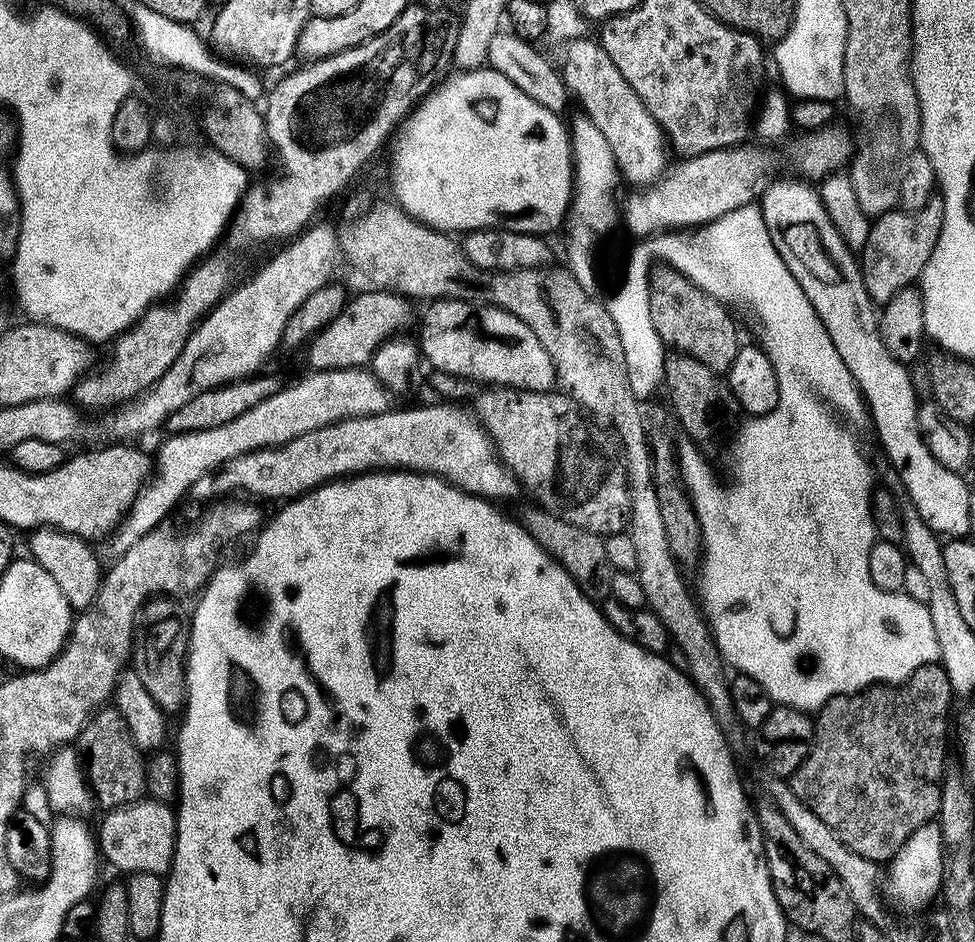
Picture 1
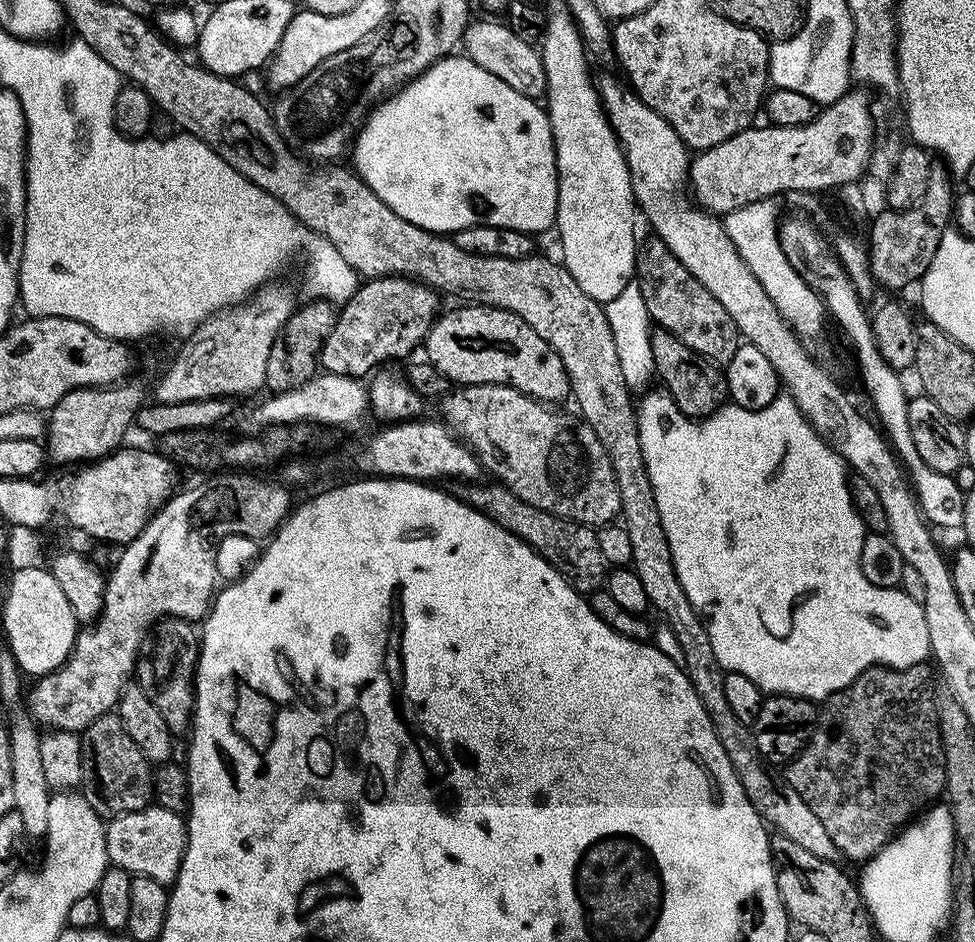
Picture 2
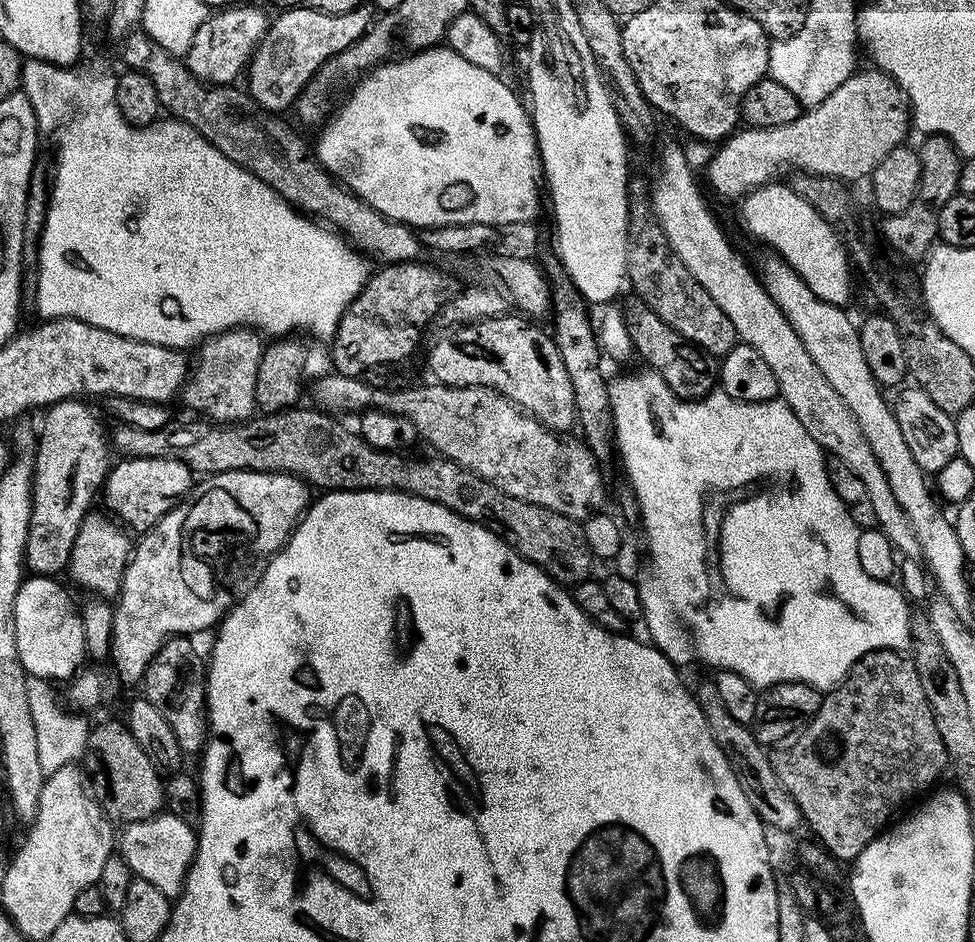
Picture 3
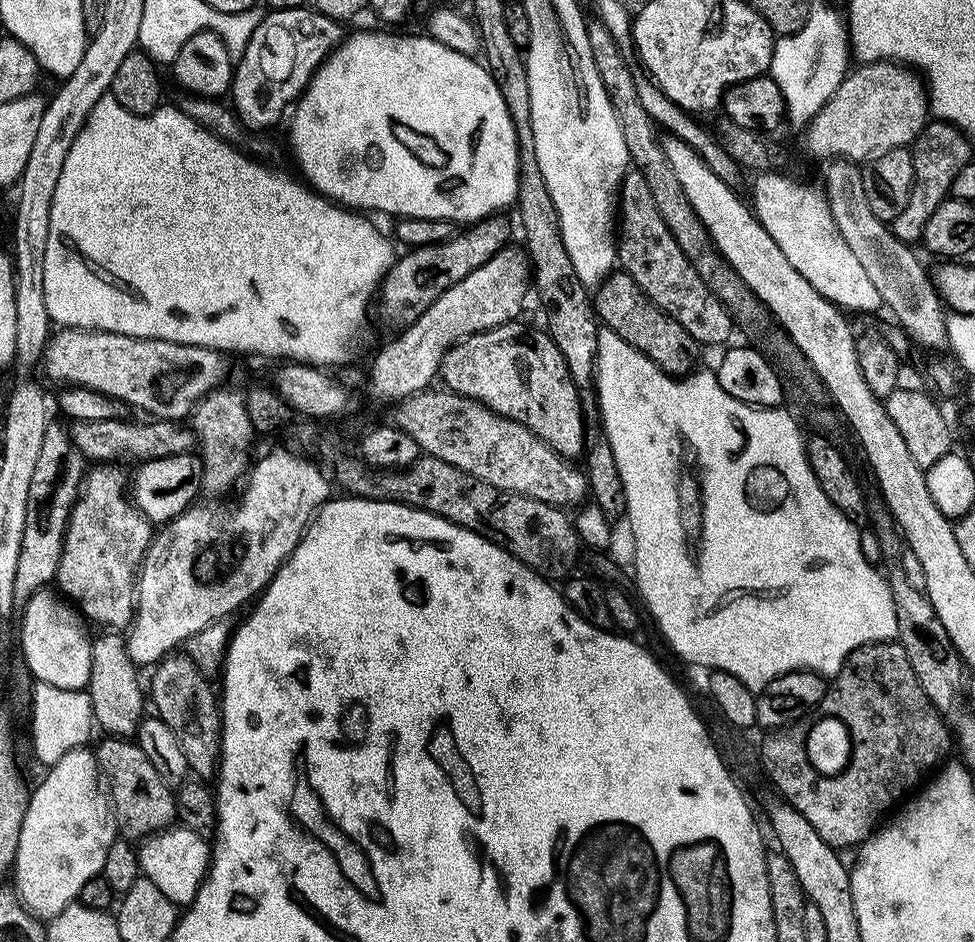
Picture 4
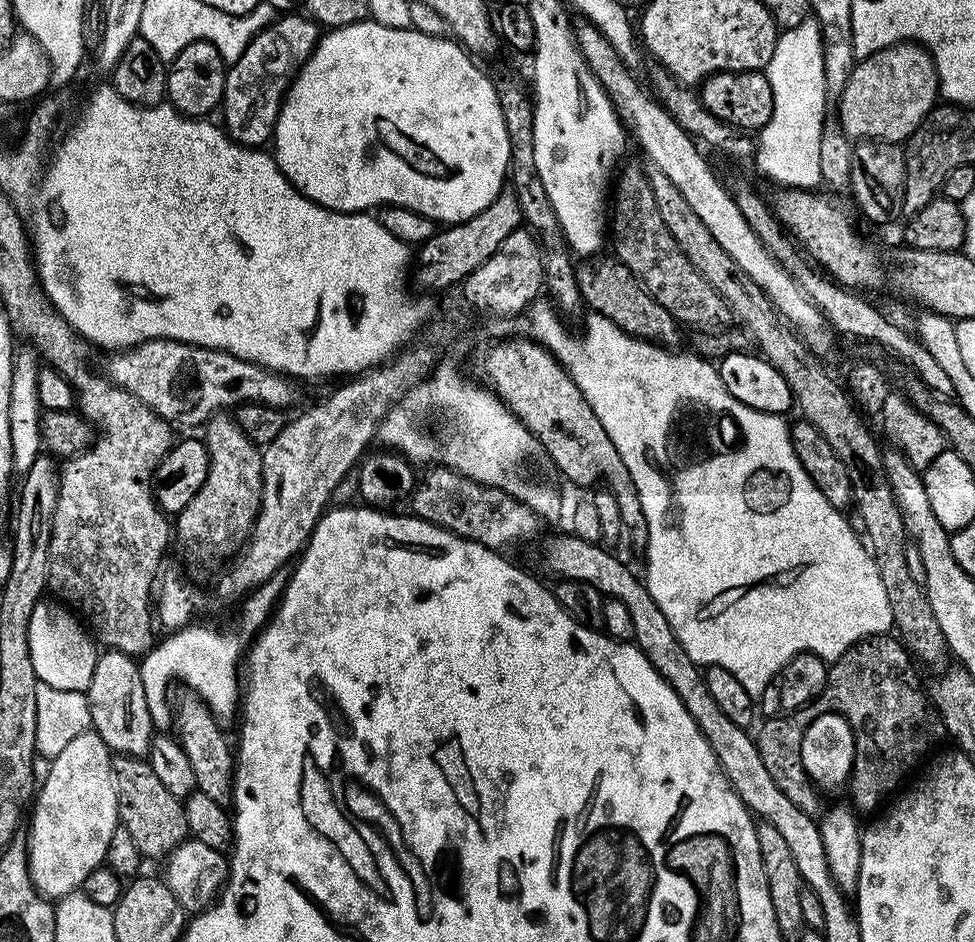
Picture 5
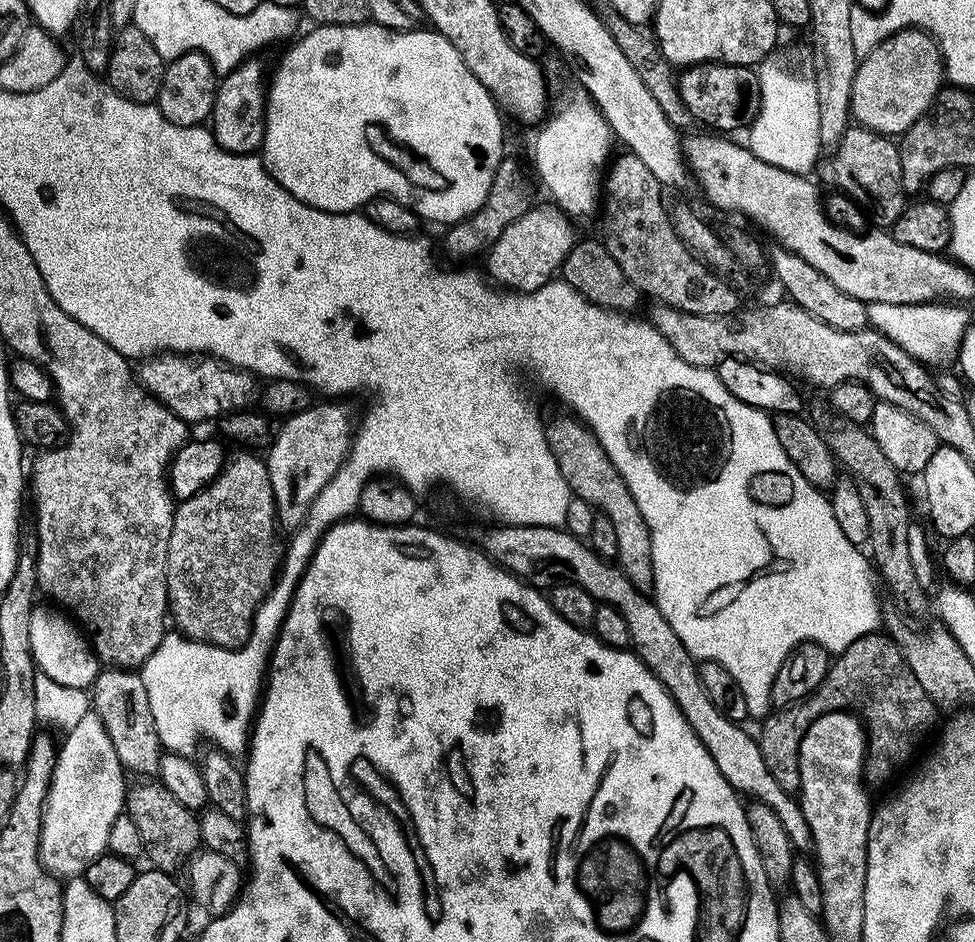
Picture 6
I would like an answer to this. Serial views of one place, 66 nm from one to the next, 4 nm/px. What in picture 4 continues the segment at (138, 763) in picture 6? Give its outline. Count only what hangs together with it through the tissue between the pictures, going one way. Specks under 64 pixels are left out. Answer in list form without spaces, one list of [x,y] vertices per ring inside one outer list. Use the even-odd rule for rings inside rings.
[[[100,634],[92,641],[90,650],[90,678],[87,693],[92,699],[95,723],[108,736],[135,737],[140,721],[146,715],[146,688],[140,685],[138,665],[130,658],[128,644],[120,634]]]

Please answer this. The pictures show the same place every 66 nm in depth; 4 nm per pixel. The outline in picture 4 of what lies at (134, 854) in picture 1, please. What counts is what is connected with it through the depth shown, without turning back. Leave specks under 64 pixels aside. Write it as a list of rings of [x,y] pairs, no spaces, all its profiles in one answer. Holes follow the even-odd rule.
[[[183,826],[165,828],[143,837],[138,844],[138,855],[143,879],[154,882],[154,886],[158,886],[158,890],[162,890],[162,894],[166,894],[166,898],[177,906],[194,902],[212,862],[209,841]]]

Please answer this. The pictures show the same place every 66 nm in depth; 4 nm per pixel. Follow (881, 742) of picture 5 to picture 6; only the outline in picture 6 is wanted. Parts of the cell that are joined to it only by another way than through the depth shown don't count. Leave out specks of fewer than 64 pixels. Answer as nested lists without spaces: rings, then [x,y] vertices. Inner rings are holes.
[[[883,631],[867,632],[862,638],[850,642],[829,663],[826,678],[805,700],[788,708],[772,710],[763,717],[758,739],[762,759],[770,770],[774,782],[782,790],[796,794],[800,791],[798,757],[800,743],[809,724],[827,712],[851,710],[860,717],[868,751],[864,758],[864,779],[869,785],[888,780],[908,759],[912,751],[924,740],[924,735],[936,724],[936,703],[922,690],[914,670],[906,662],[902,650],[892,637]]]

